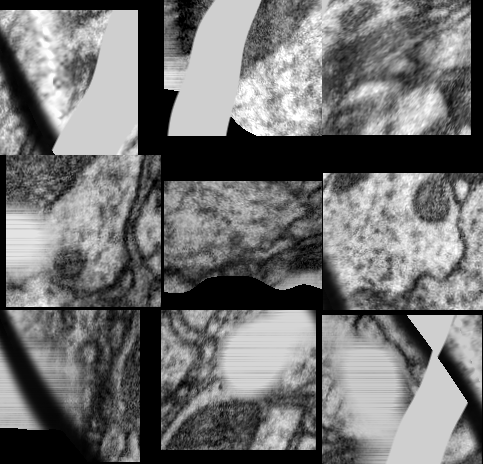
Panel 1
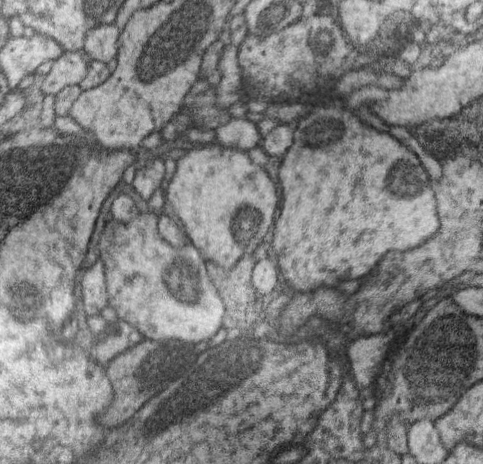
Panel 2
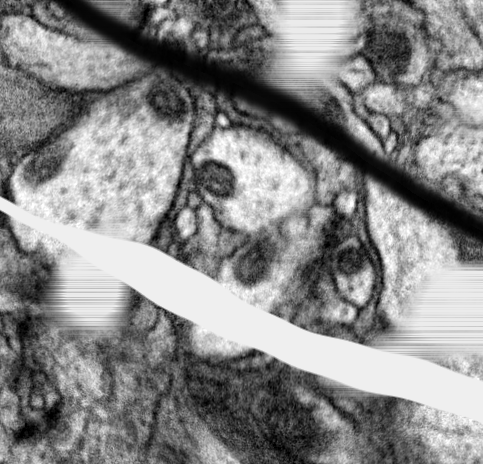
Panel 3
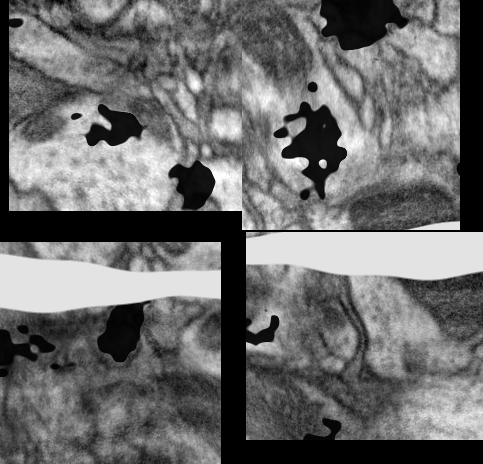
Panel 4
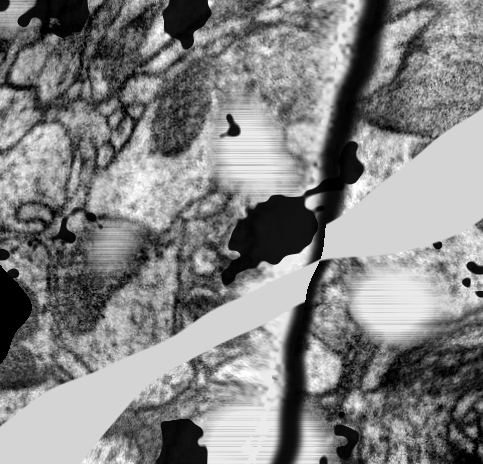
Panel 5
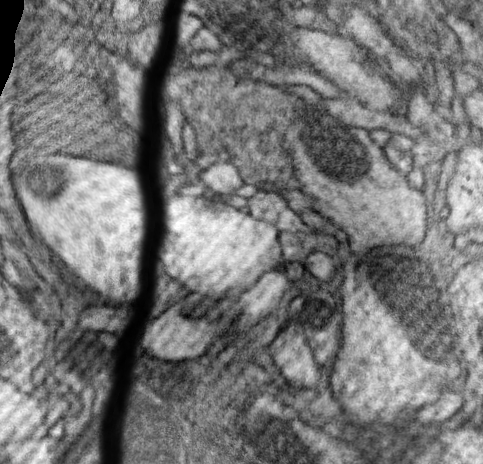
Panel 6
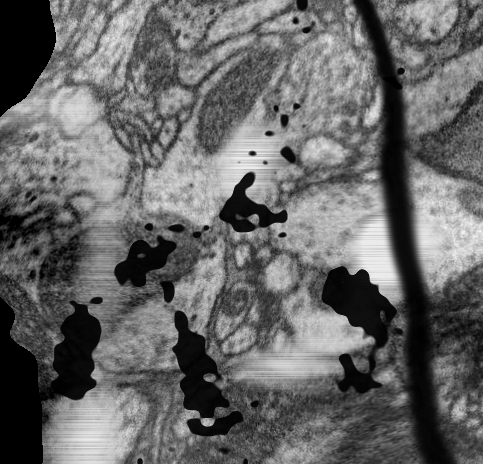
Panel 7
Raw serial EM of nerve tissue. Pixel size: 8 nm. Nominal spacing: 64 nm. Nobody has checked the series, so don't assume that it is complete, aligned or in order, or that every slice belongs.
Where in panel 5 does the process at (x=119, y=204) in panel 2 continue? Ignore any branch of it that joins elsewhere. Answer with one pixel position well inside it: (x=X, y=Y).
(x=205, y=261)

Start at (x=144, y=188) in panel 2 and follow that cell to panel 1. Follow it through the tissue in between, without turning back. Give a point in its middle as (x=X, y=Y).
(x=7, y=139)

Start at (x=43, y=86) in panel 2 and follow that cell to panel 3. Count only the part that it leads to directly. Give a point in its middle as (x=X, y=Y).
(x=382, y=98)

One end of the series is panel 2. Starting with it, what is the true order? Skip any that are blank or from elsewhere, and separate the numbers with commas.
2, 1, 4, 3, 7, 5, 6

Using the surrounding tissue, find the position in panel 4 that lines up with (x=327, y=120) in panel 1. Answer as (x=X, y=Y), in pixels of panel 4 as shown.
(x=160, y=103)

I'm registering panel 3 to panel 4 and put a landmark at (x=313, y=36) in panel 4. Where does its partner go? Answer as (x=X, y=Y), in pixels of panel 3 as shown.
(x=340, y=90)

